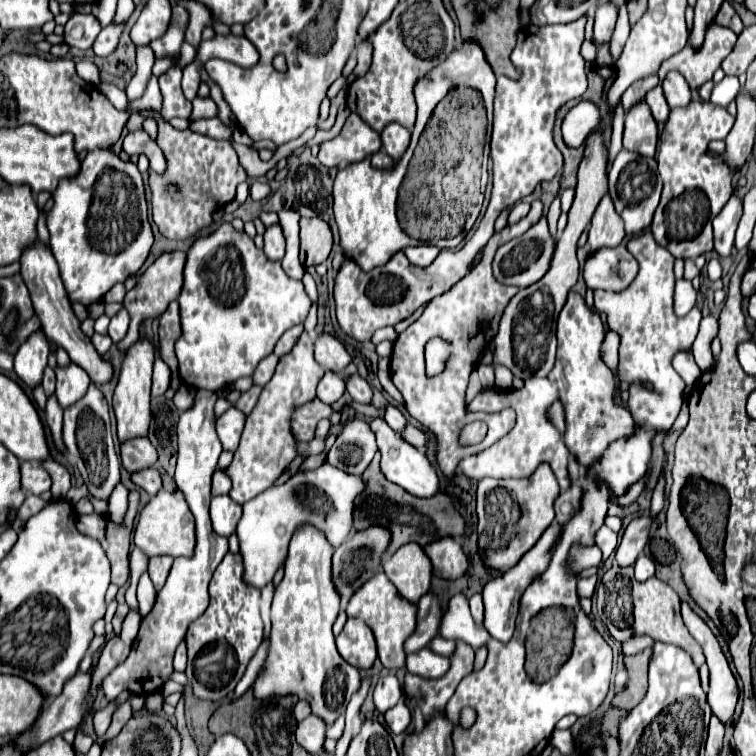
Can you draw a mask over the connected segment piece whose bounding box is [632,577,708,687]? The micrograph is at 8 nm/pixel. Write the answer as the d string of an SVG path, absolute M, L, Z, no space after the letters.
M650 577L644 583L638 583L636 579L632 579L632 599L634 599L634 623L632 623L634 633L650 635L656 641L682 647L692 657L694 665L698 667L702 687L708 687L708 667L704 663L704 653L700 651L700 645L696 643L696 639L692 639L692 635L688 635L688 629L684 627L684 621L680 619L680 599L674 593L674 589L656 577Z

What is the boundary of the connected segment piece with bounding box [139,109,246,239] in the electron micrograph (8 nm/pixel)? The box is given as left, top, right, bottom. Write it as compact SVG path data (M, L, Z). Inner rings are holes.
M143 109L139 114L156 119L156 143L166 157L166 171L150 171L148 177L152 191L152 221L166 239L188 239L208 227L212 223L212 213L236 197L236 187L246 181L246 171L238 163L238 155L230 141L216 141L190 129L178 131L155 110Z

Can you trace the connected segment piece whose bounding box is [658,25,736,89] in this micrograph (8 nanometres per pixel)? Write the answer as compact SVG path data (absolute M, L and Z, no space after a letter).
M712 25L706 31L704 47L700 47L700 51L692 51L692 47L684 47L684 51L672 55L662 63L658 75L660 79L664 79L668 71L678 71L684 75L684 79L692 89L698 89L712 79L722 59L730 55L734 43L736 43L734 31L720 25Z

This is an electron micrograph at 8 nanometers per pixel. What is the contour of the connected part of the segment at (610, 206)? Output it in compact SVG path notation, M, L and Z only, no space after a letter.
M604 195L600 205L592 217L590 233L588 233L588 249L596 251L596 247L616 247L626 237L622 217L616 213L612 197Z

